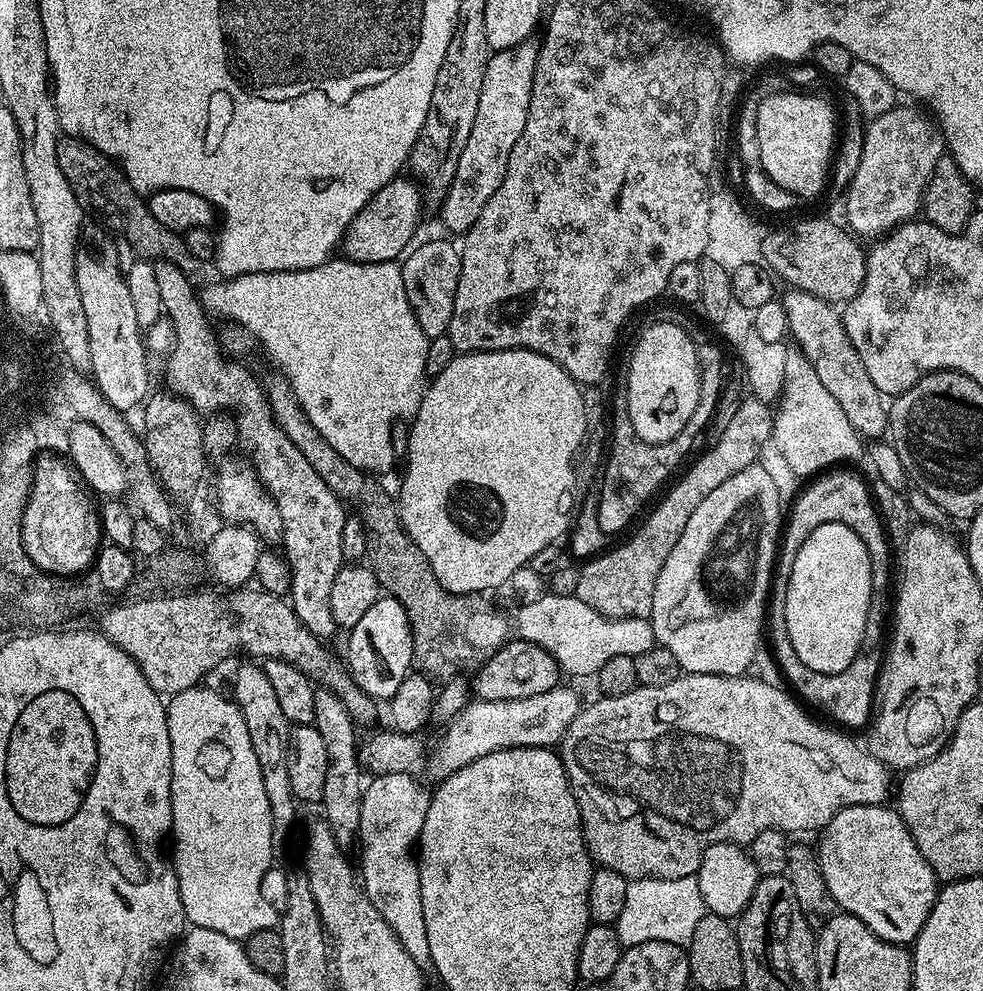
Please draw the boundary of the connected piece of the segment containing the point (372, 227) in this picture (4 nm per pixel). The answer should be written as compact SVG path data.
M397 178L391 180L386 186L382 186L382 190L374 194L374 198L357 214L354 223L344 233L342 252L353 264L399 261L405 255L409 245L413 243L412 235L415 234L416 227L420 224L422 188L415 179L404 179Z

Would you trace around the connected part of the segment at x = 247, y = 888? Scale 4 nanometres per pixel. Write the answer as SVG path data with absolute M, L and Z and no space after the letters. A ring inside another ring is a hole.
M197 686L182 690L177 696L167 701L166 711L168 714L168 733L170 734L170 754L172 755L172 826L170 829L171 839L176 839L176 853L171 853L172 866L176 870L178 886L182 894L182 906L184 907L185 921L191 927L205 928L206 930L218 930L218 934L226 934L230 938L244 942L256 931L275 929L278 924L278 908L264 897L264 871L272 864L272 852L274 845L271 840L271 808L270 800L263 786L262 770L259 769L258 758L251 746L249 731L246 730L246 722L240 713L237 704L230 702L226 695L219 696L212 688Z

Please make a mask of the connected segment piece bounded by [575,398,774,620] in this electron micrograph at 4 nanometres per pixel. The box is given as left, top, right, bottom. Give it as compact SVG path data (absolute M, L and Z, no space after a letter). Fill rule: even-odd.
M753 398L742 401L733 410L728 425L721 430L716 445L700 457L697 455L687 465L688 473L659 497L660 505L643 517L644 525L625 544L620 544L617 548L609 547L580 568L575 596L586 602L586 606L598 610L602 616L614 620L627 616L651 617L658 574L662 574L662 566L666 566L670 550L678 546L678 538L682 538L682 530L686 530L690 514L698 510L698 502L702 502L706 494L717 492L726 478L734 478L738 470L746 470L746 466L761 459L760 451L763 450L764 443L767 445L772 438L773 419L774 412L769 405Z

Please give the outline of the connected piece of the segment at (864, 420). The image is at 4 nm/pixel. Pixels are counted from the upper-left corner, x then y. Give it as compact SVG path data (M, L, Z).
M788 290L782 299L791 339L796 339L795 347L803 352L810 366L814 366L822 386L826 386L826 391L842 406L846 418L850 418L850 426L854 426L862 438L883 437L890 428L886 400L878 386L874 386L862 358L858 358L858 350L854 350L846 334L843 315L837 309L835 312L829 301L809 292Z

